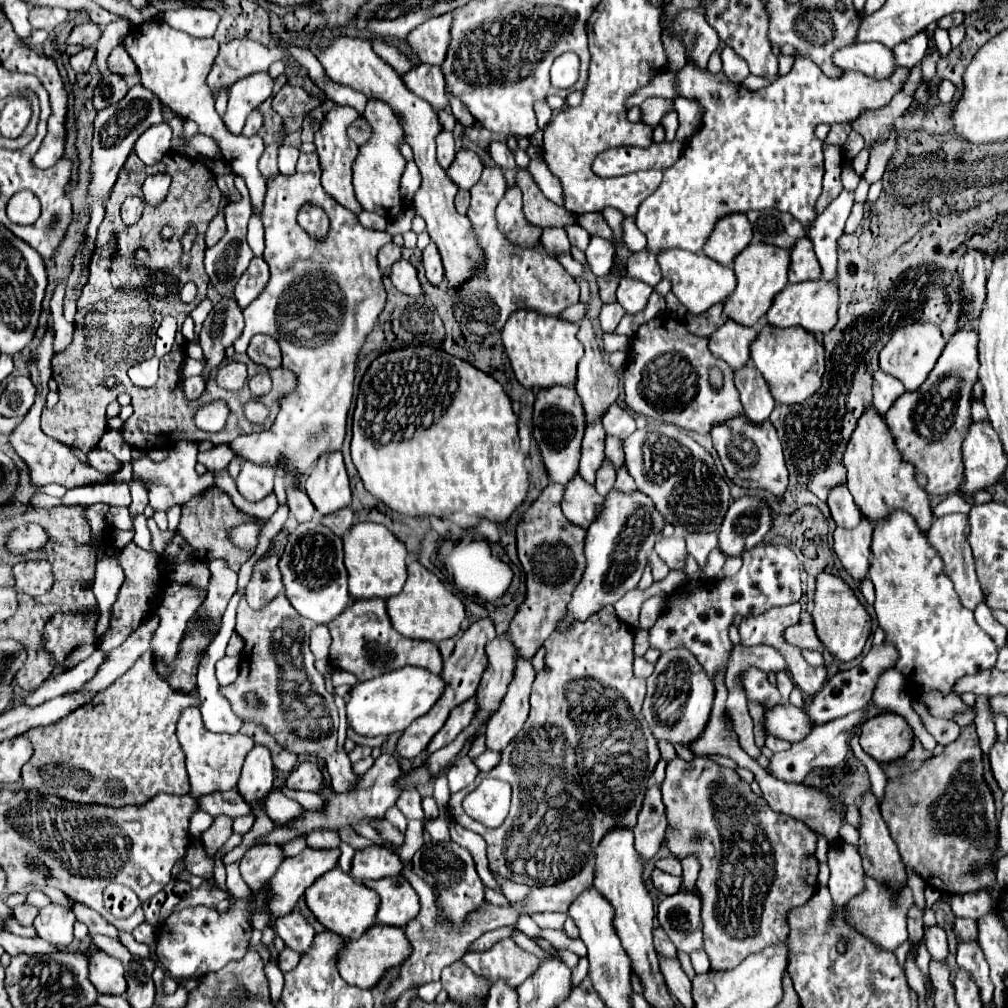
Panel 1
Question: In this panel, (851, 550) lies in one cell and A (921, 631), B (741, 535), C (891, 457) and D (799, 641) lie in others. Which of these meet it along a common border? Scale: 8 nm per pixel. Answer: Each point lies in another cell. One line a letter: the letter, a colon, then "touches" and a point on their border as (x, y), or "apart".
A: touches (871, 551)
B: apart
C: touches (868, 520)
D: apart

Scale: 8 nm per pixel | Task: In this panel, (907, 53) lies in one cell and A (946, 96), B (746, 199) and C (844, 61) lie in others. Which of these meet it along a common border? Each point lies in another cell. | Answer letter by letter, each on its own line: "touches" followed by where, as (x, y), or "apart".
A: apart
B: touches (903, 65)
C: touches (895, 57)

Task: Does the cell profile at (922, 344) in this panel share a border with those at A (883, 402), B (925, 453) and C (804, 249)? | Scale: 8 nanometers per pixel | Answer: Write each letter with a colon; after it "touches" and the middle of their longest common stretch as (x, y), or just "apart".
A: touches (894, 378)
B: touches (930, 371)
C: apart

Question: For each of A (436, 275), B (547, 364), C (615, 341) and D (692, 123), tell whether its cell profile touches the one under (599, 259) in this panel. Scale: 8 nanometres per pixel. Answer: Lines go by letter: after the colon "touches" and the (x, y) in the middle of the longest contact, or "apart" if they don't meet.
A: apart
B: apart
C: apart
D: apart

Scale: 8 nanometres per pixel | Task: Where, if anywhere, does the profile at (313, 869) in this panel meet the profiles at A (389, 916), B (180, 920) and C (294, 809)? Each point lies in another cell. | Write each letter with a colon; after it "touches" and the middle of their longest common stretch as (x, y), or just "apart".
A: apart
B: touches (273, 896)
C: apart

